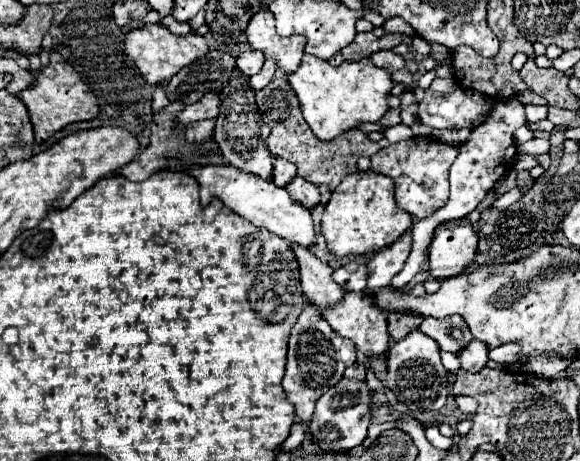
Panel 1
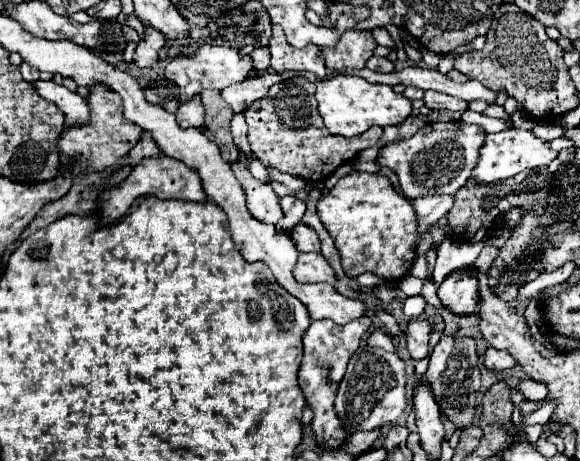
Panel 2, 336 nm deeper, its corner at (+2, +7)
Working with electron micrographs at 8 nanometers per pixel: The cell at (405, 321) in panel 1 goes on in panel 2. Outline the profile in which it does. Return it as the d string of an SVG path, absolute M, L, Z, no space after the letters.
M418 317L418 319L412 319L406 329L404 329L404 339L406 339L406 349L410 351L412 359L422 359L426 357L430 351L428 351L428 335L430 335L430 329L432 325Z

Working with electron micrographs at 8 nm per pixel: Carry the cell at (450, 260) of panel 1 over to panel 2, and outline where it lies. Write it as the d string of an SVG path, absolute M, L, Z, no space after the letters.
M470 269L450 273L438 287L442 305L454 315L470 315L478 305L478 277Z

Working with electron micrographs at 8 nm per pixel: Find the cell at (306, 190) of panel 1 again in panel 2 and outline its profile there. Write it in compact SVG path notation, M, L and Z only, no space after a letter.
M298 223L292 235L298 251L320 251L320 239L314 229L310 229L306 223Z

